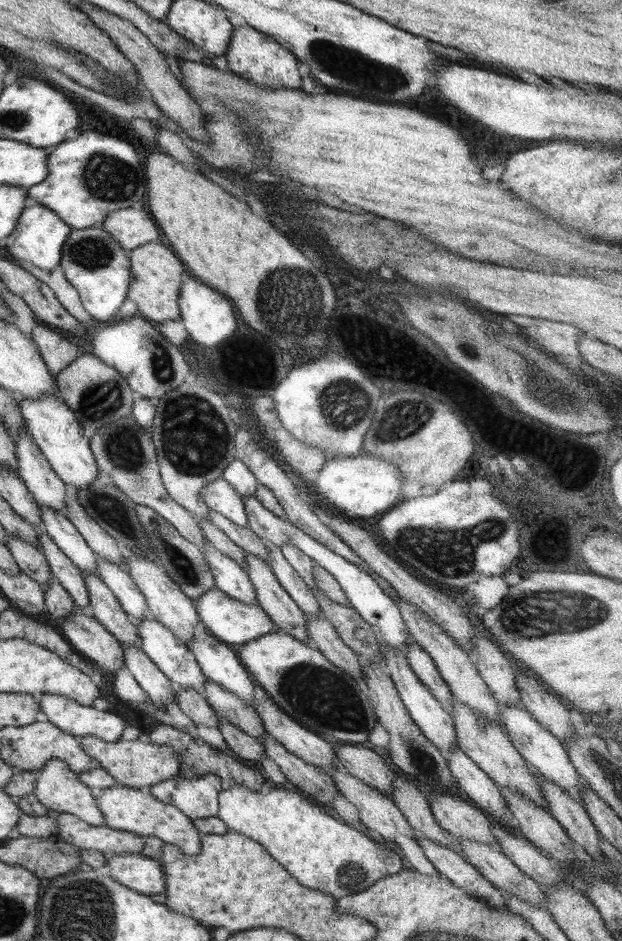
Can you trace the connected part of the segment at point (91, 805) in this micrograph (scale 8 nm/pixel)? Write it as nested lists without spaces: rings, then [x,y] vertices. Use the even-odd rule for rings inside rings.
[[[53,759],[38,771],[40,771],[40,776],[36,778],[34,792],[32,793],[42,805],[59,813],[74,814],[74,816],[78,816],[83,822],[91,826],[107,827],[104,815],[102,815],[102,811],[100,811],[98,803],[96,803],[96,797],[92,795],[92,788],[82,783],[78,773],[72,771],[66,762]]]

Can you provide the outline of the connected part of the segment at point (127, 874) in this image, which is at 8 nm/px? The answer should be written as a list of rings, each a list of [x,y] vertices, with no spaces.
[[[142,853],[110,855],[106,865],[110,868],[110,877],[126,888],[143,895],[166,892],[166,873],[158,860]]]

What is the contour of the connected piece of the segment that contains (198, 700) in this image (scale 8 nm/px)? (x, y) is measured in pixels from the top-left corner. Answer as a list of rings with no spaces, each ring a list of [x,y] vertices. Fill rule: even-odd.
[[[178,686],[175,702],[182,709],[182,712],[194,721],[195,724],[204,724],[211,728],[218,728],[218,718],[215,716],[214,710],[208,705],[199,692],[192,688],[183,688]]]

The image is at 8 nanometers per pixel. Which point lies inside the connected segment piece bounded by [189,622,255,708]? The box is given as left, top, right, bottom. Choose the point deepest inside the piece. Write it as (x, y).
(219, 663)

